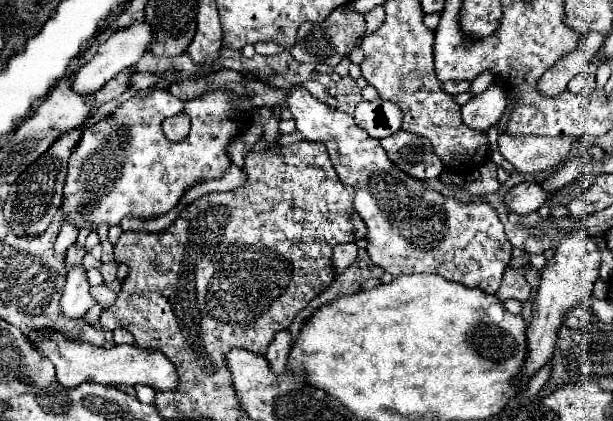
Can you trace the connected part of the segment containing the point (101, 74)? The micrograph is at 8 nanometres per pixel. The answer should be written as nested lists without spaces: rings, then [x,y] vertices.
[[[144,19],[134,21],[134,23],[128,25],[128,27],[116,29],[116,31],[100,45],[98,53],[94,55],[94,59],[92,59],[90,63],[86,63],[82,69],[78,69],[76,81],[74,81],[72,89],[74,89],[76,93],[80,93],[80,95],[88,95],[88,93],[98,91],[100,87],[104,87],[106,81],[110,81],[110,79],[112,79],[114,75],[118,75],[120,71],[124,71],[126,67],[134,67],[134,65],[140,61],[140,57],[142,57],[146,51],[150,51],[150,45],[152,45],[152,43],[154,43],[154,33],[152,33],[150,25],[148,25]]]

